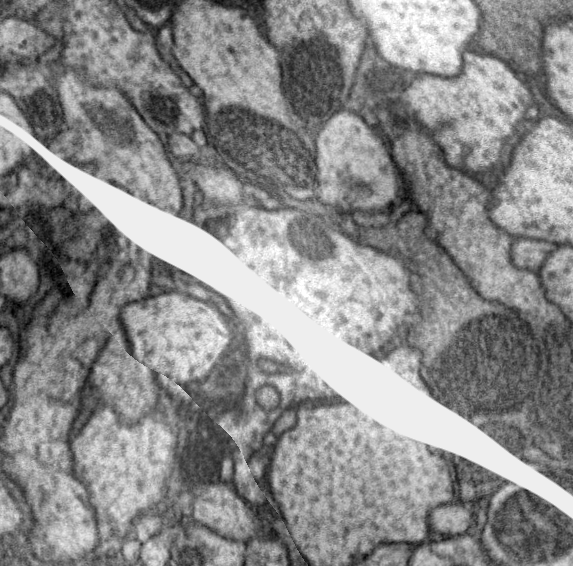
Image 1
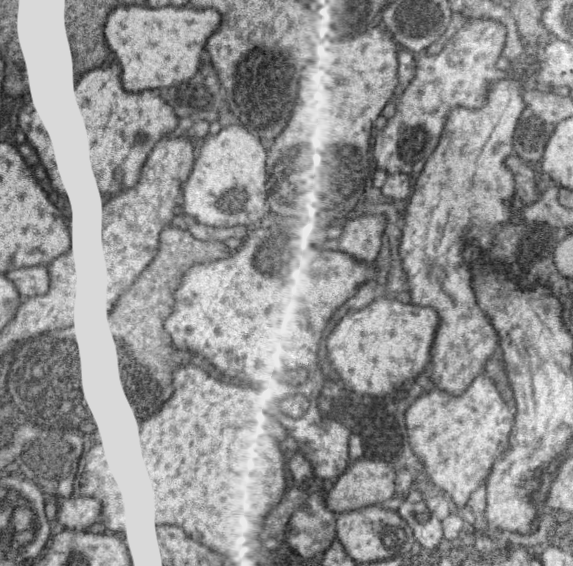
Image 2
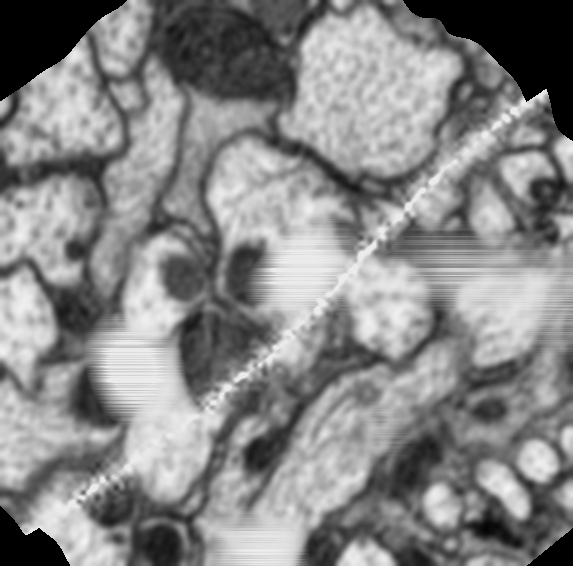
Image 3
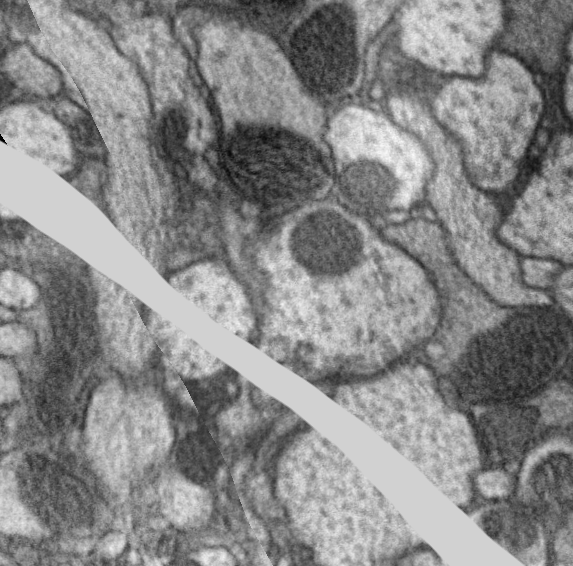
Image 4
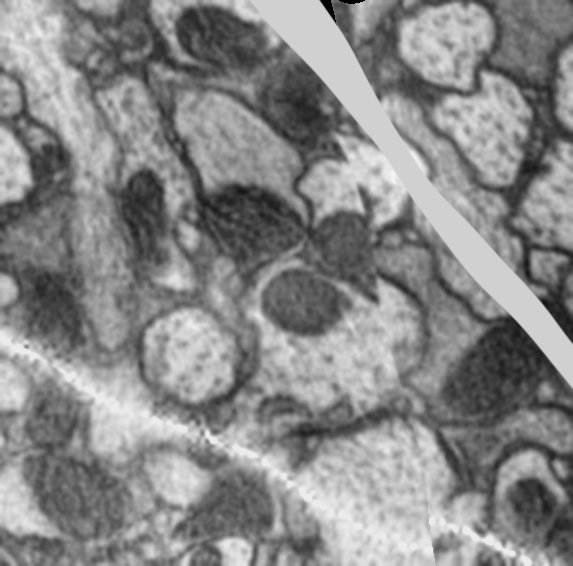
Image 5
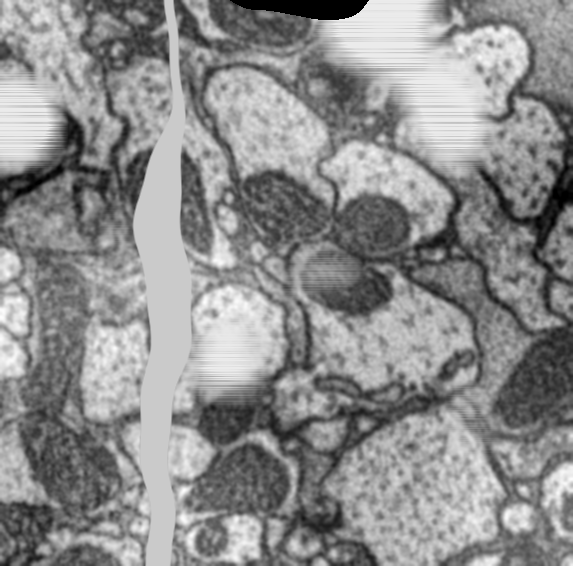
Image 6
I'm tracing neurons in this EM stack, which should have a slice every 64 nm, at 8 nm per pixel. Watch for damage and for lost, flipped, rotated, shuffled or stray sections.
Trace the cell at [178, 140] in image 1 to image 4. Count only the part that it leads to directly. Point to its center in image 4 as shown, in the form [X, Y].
[200, 174]

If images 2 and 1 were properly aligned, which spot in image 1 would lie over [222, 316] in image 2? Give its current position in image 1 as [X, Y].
[373, 301]

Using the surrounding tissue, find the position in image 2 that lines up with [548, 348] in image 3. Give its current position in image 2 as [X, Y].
[515, 441]

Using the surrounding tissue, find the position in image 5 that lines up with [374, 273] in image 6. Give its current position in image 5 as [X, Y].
[337, 293]

